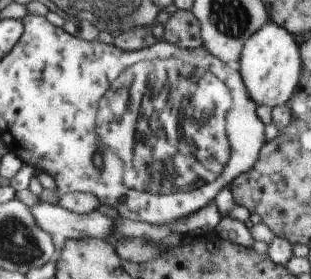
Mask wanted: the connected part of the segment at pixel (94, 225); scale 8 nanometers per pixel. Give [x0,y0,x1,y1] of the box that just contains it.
[29,202,116,249]

